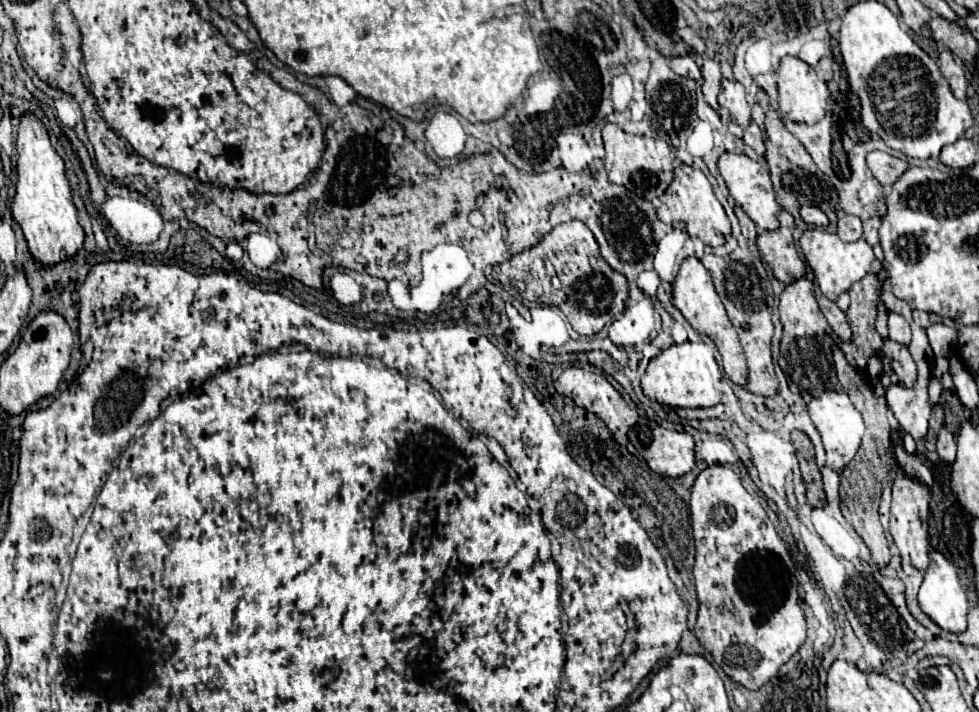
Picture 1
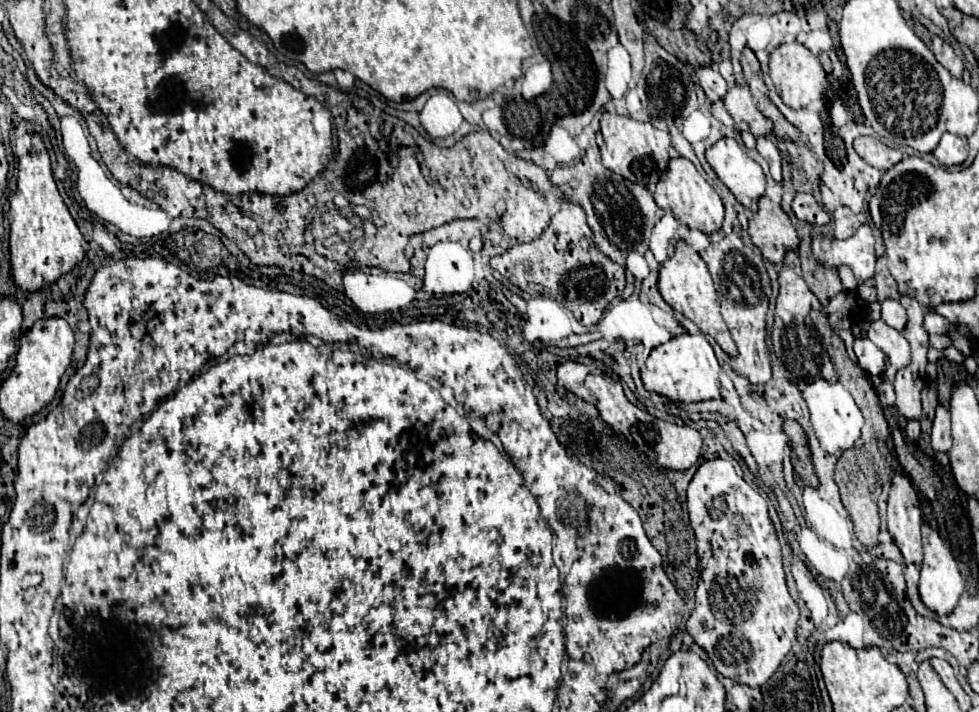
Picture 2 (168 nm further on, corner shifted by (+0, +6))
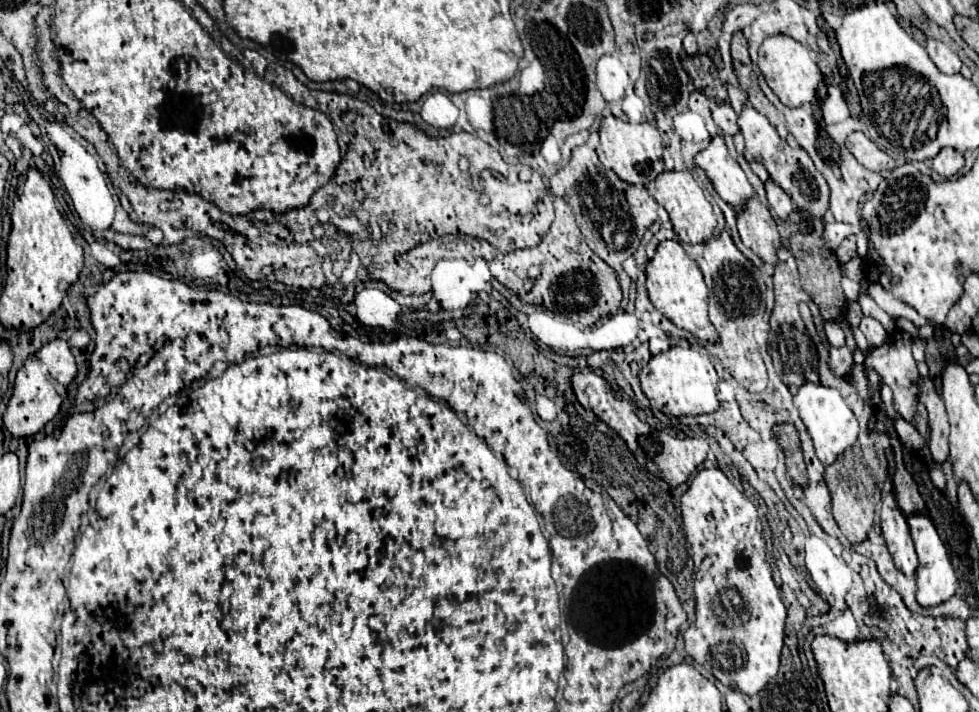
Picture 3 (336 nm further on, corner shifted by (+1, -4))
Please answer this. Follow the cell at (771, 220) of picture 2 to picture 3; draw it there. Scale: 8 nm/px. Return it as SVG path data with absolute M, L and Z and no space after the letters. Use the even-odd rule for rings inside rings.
M752 197L746 209L738 215L738 231L742 243L750 247L764 263L778 263L778 249L782 247L778 223L772 219L768 207L756 197Z

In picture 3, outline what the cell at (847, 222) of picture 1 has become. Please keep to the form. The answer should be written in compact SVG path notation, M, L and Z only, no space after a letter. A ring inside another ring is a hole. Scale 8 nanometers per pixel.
M856 235L844 237L844 241L842 241L840 247L836 249L836 257L838 257L838 261L840 261L842 265L848 263L852 257L856 257Z

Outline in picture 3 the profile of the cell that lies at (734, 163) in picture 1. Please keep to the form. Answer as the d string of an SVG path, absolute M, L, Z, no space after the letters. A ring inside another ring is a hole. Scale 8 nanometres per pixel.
M716 135L712 143L696 155L696 165L704 169L708 179L712 181L716 193L736 209L736 213L744 211L748 199L754 195L754 189L738 165L736 159L730 157L724 139Z

